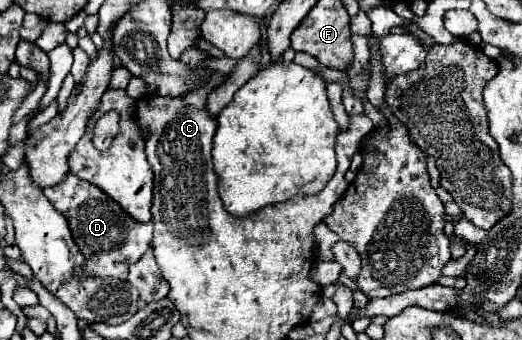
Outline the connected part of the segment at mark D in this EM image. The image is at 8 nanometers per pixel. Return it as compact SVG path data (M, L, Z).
M69 174L63 182L43 188L43 194L51 204L67 218L75 244L85 256L81 276L93 278L117 278L127 280L129 264L141 260L141 256L153 248L153 222L137 222L131 218L113 198L109 198L101 188Z

